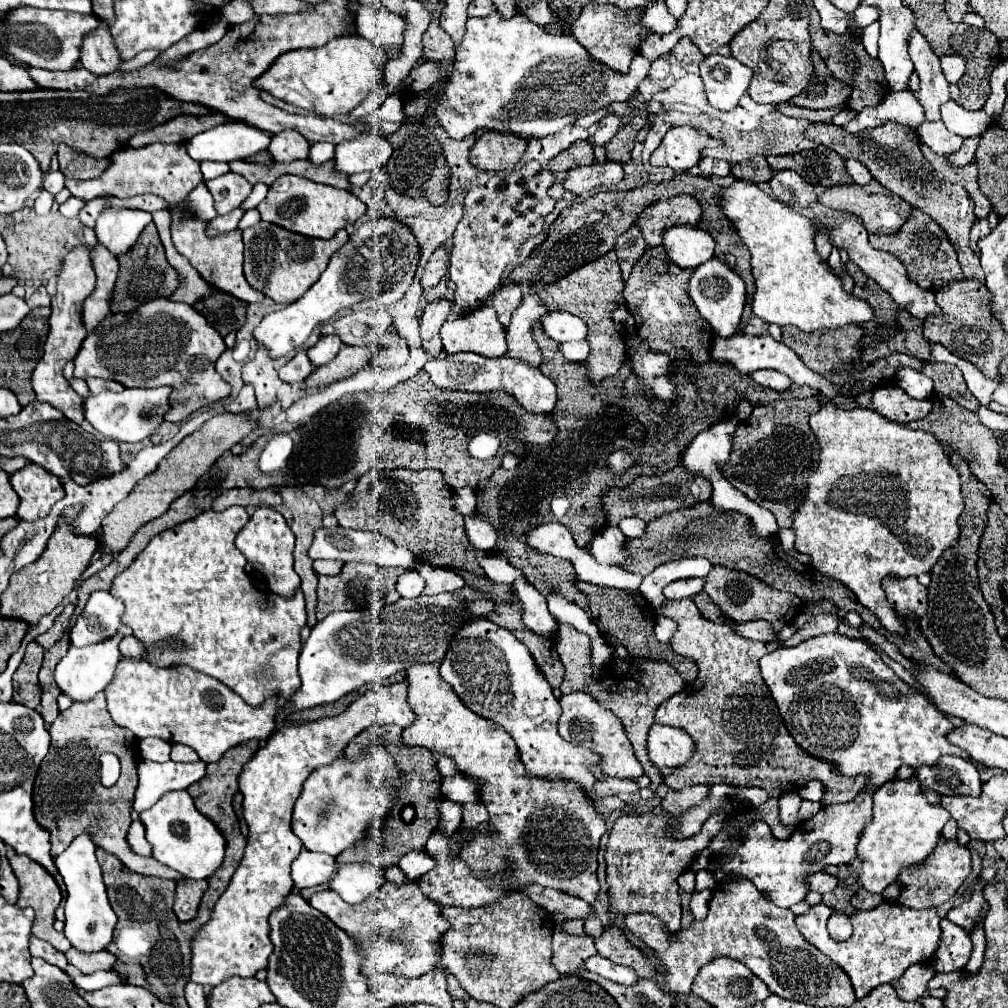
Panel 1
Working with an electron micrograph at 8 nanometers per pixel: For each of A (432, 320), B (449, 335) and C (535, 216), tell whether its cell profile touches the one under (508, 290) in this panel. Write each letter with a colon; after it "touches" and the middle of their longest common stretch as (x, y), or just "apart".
A: apart
B: touches (497, 315)
C: touches (496, 289)

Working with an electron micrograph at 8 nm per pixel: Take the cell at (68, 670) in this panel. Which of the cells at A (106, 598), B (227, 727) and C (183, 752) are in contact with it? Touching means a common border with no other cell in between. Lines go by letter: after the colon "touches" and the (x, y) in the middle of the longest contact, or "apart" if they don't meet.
A: touches (95, 642)
B: touches (113, 675)
C: apart

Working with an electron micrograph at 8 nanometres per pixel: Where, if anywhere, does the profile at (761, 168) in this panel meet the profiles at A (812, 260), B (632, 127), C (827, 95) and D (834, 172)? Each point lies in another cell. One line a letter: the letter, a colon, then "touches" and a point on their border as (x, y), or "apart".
A: touches (747, 180)
B: apart
C: apart
D: touches (769, 165)

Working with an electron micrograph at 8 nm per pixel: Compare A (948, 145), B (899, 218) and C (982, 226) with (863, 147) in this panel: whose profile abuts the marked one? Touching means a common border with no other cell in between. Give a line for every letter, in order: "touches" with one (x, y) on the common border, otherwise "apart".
A: touches (917, 135)
B: touches (893, 192)
C: touches (969, 239)

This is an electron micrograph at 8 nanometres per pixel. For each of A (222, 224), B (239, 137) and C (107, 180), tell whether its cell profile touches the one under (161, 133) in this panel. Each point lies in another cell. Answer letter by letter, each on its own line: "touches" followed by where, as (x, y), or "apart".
A: apart
B: touches (206, 130)
C: touches (156, 142)

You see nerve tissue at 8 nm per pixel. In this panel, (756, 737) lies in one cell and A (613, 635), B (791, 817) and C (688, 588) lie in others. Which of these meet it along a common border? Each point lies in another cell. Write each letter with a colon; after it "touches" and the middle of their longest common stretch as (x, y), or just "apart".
A: touches (687, 657)
B: touches (789, 792)
C: touches (677, 599)

